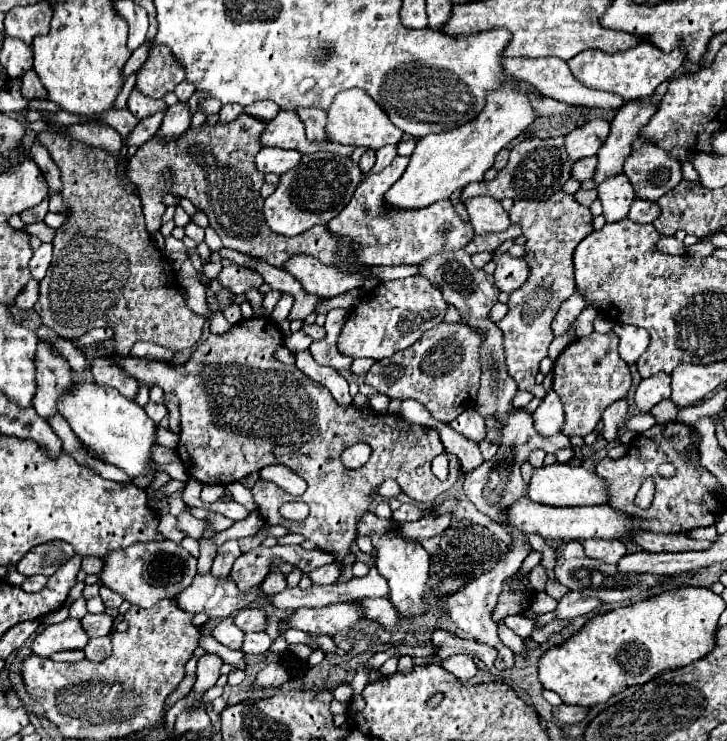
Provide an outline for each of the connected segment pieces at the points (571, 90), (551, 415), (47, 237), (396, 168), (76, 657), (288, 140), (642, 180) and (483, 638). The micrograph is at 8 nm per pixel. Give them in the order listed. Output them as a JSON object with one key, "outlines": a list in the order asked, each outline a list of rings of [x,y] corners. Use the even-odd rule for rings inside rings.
{"outlines":[[[[536,57],[536,59],[506,59],[504,61],[504,69],[508,71],[508,75],[518,77],[520,81],[526,81],[530,85],[534,85],[536,89],[540,89],[540,93],[564,101],[564,103],[572,103],[572,105],[586,105],[586,107],[602,107],[602,109],[616,109],[622,105],[622,99],[614,93],[606,93],[606,91],[596,91],[596,89],[588,89],[586,85],[582,85],[568,69],[568,63],[556,57]]],[[[550,389],[542,405],[534,411],[534,429],[544,437],[552,437],[556,433],[562,433],[562,427],[564,427],[564,409],[560,397]]],[[[44,221],[42,223],[34,223],[34,225],[26,225],[24,231],[28,231],[30,235],[36,235],[42,243],[52,243],[56,229],[50,229]]],[[[394,157],[384,171],[362,181],[352,201],[328,223],[328,229],[334,235],[344,235],[354,243],[360,253],[358,261],[364,265],[418,265],[436,253],[466,247],[466,243],[474,237],[474,229],[462,223],[450,201],[436,203],[434,213],[380,213],[384,193],[402,177],[406,167],[408,157]],[[444,223],[450,225],[448,231],[442,231]]],[[[72,649],[72,651],[58,651],[52,655],[54,661],[68,661],[68,663],[76,663],[84,659],[84,651],[82,649]]],[[[280,111],[266,127],[260,137],[264,147],[282,147],[282,149],[298,149],[300,153],[327,151],[350,157],[355,146],[333,142],[308,143],[304,135],[304,125],[300,125],[300,117],[294,111]]],[[[654,145],[632,151],[624,163],[624,173],[628,175],[636,197],[646,201],[660,199],[682,181],[680,161]]],[[[508,529],[508,533],[510,533],[512,539],[514,539],[514,547],[508,549],[508,555],[502,557],[502,561],[500,561],[494,569],[490,569],[488,573],[484,573],[482,577],[478,577],[478,579],[476,579],[474,583],[470,583],[464,591],[460,591],[460,593],[448,597],[446,603],[444,603],[444,605],[450,609],[452,621],[454,621],[464,633],[468,633],[468,635],[470,635],[472,639],[476,639],[478,643],[484,643],[484,645],[490,645],[490,647],[496,649],[498,657],[495,661],[495,667],[498,670],[510,669],[510,667],[514,665],[514,653],[500,641],[500,637],[498,637],[498,633],[496,633],[496,623],[492,621],[492,613],[494,613],[494,607],[496,607],[496,603],[498,603],[498,597],[500,597],[500,589],[502,589],[502,585],[504,585],[504,579],[508,579],[510,575],[514,575],[514,573],[518,571],[520,563],[526,559],[526,555],[532,551],[530,545],[528,545],[528,541],[526,541],[526,537],[524,537],[520,531]]]]}

